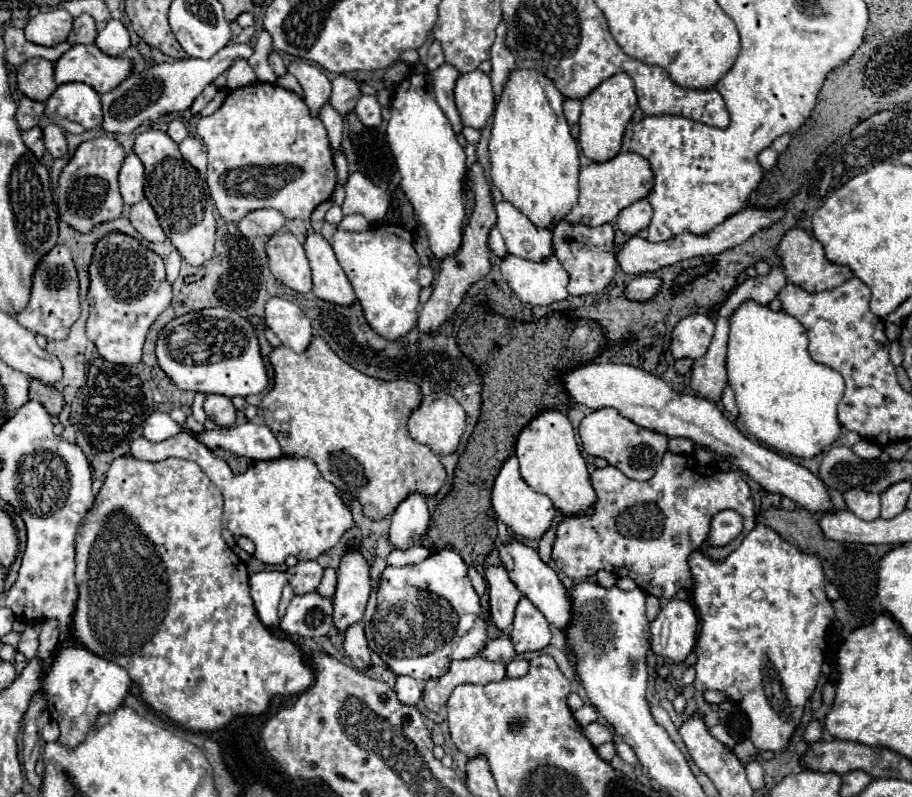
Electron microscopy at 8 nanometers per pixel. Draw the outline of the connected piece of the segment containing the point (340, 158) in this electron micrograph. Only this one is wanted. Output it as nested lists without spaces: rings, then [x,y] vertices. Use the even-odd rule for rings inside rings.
[[[342,147],[334,153],[334,167],[336,167],[338,183],[344,183],[348,179],[348,161],[346,161],[346,153]]]

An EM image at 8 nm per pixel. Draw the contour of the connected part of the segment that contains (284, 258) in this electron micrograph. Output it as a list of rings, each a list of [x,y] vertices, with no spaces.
[[[276,233],[266,243],[266,255],[272,275],[298,293],[312,289],[310,265],[302,243],[292,233]]]

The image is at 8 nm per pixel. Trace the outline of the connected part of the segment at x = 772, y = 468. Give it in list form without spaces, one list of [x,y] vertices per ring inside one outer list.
[[[588,363],[584,367],[572,369],[562,377],[562,383],[574,403],[582,403],[590,409],[614,407],[624,417],[634,421],[640,427],[650,431],[664,433],[668,437],[686,437],[696,445],[716,451],[726,457],[732,465],[752,477],[762,485],[768,493],[778,493],[792,499],[802,509],[814,513],[830,513],[834,509],[828,489],[824,483],[812,475],[808,469],[798,465],[794,459],[788,459],[758,441],[744,437],[724,415],[722,411],[706,399],[696,395],[676,393],[672,391],[660,377],[632,365],[616,365],[616,363]]]

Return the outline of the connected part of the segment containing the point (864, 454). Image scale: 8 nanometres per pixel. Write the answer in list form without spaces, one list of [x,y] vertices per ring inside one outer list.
[[[862,439],[860,443],[856,443],[856,445],[852,447],[852,451],[854,451],[858,457],[862,457],[862,459],[878,459],[880,453],[882,453],[882,447],[876,445],[876,443],[872,443],[872,441]]]

